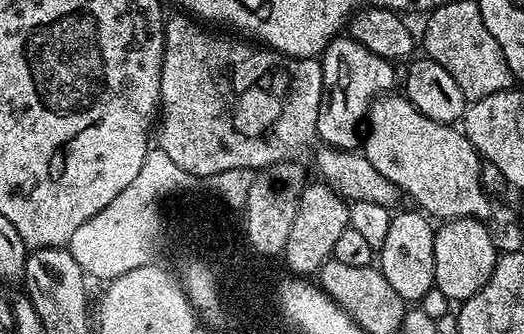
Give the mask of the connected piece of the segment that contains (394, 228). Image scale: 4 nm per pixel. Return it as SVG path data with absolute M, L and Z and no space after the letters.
M396 212L392 216L385 243L377 250L377 268L383 272L385 279L389 279L389 287L401 295L404 303L422 302L423 296L435 288L433 243L436 226L422 212L414 212Z

